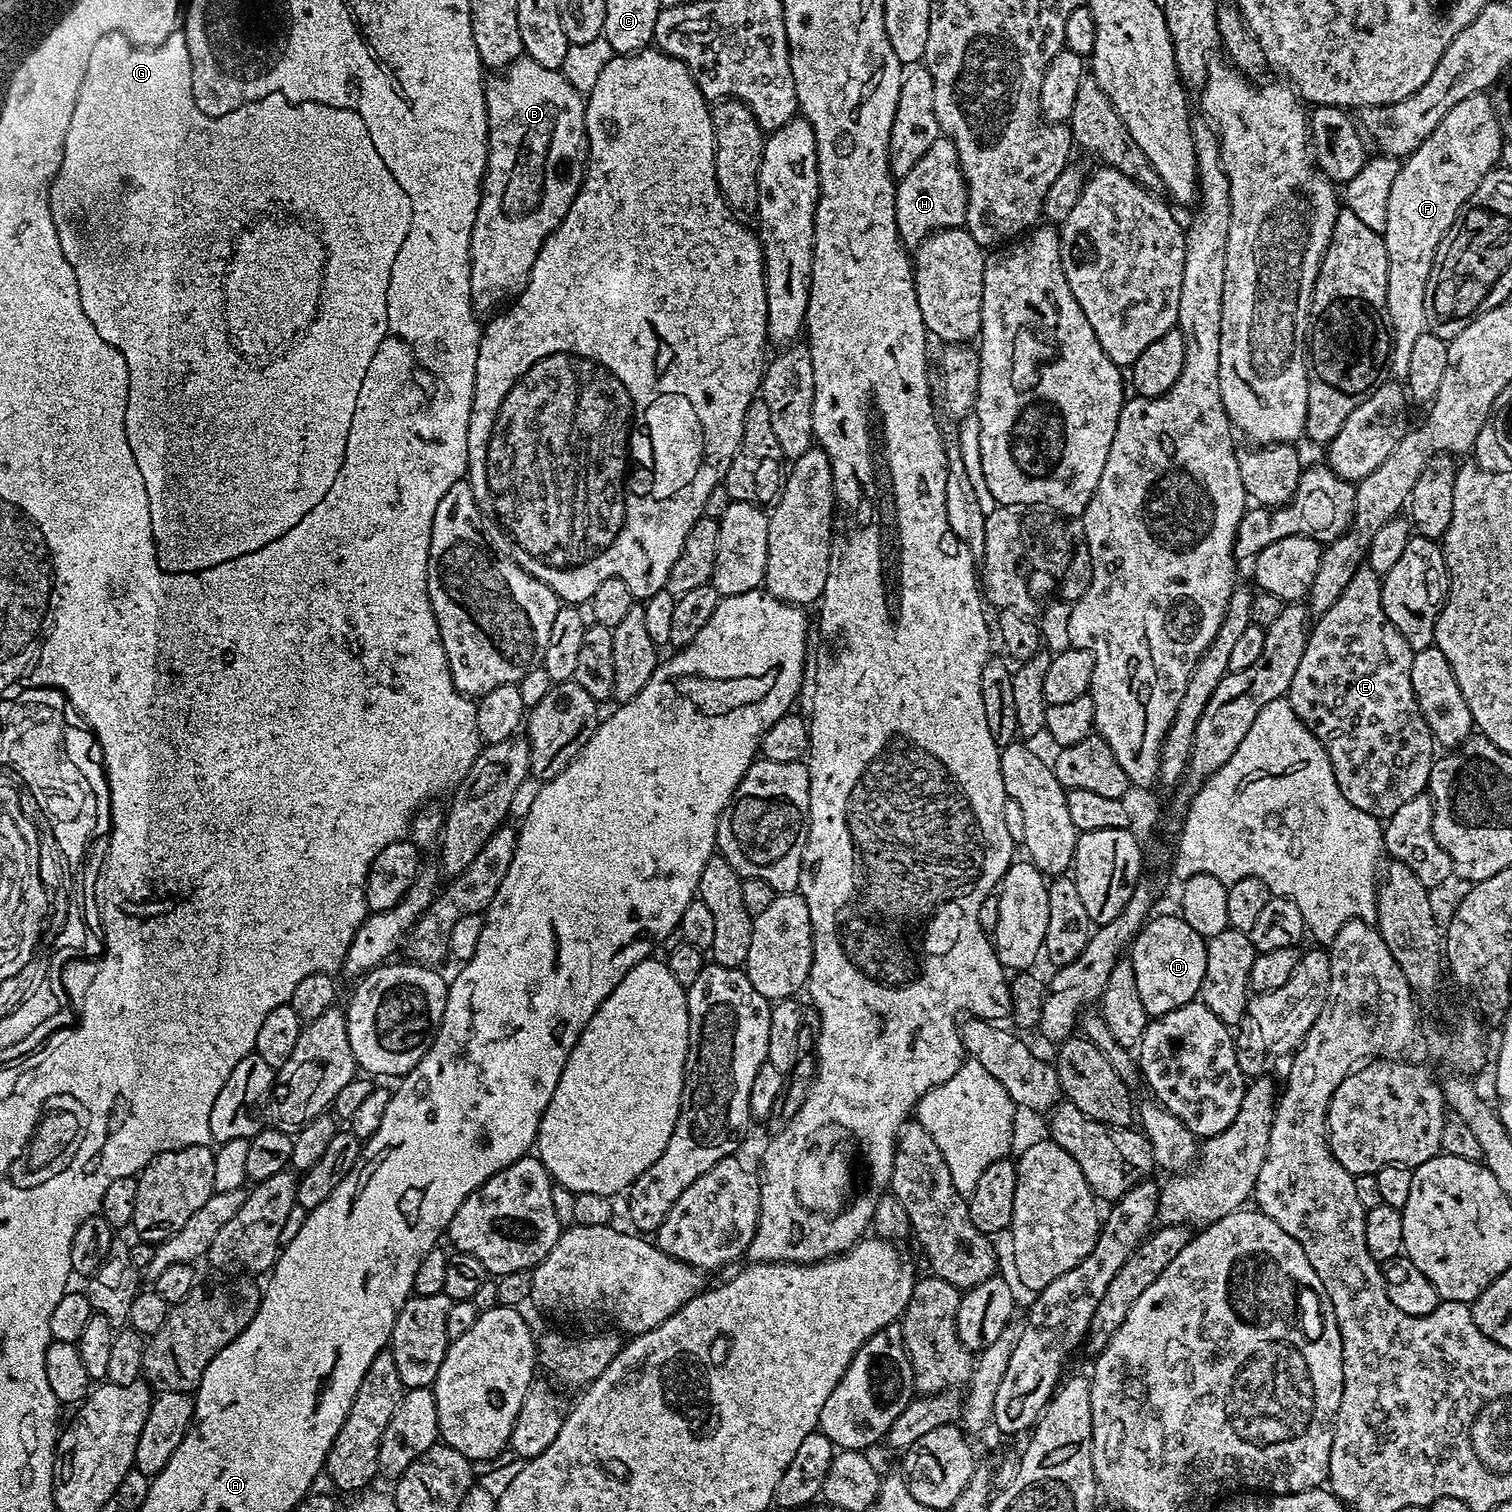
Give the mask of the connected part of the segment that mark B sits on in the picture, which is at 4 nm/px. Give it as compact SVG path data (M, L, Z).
M521 55L499 74L492 74L484 81L484 115L486 117L486 159L484 161L484 179L478 192L476 221L470 230L470 263L468 266L468 298L471 307L477 313L491 313L501 306L507 305L520 295L520 291L528 285L530 270L538 258L538 250L542 250L544 239L560 225L560 219L568 213L574 202L580 185L584 183L586 171L586 137L584 135L584 106L586 100L582 93L564 77L561 71L546 70L546 66L538 66L530 57Z

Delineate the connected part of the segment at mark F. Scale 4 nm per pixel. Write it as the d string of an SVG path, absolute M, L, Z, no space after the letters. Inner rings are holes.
M1479 92L1454 106L1438 126L1401 163L1398 178L1394 178L1394 186L1390 188L1390 202L1386 202L1386 226L1383 230L1384 245L1388 255L1386 266L1386 310L1392 323L1392 355L1390 372L1397 381L1408 379L1410 370L1410 353L1417 339L1428 328L1426 322L1426 282L1430 282L1430 270L1436 257L1442 238L1454 226L1454 218L1462 210L1462 206L1478 190L1482 178L1490 174L1500 163L1500 151L1506 143L1500 132L1500 123L1496 117L1495 103L1485 93Z

